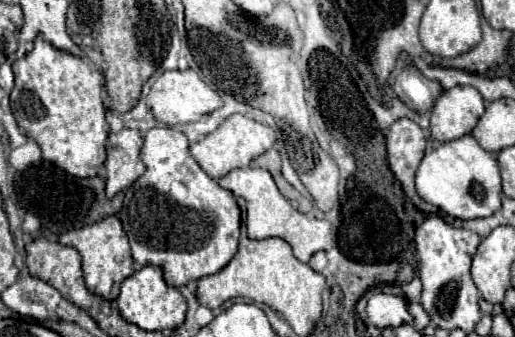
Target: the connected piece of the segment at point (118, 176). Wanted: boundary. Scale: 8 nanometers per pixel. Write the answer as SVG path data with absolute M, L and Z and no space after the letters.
M122 128L118 134L110 134L106 142L106 196L112 198L116 192L130 186L146 166L140 160L140 148L144 136L138 130Z

